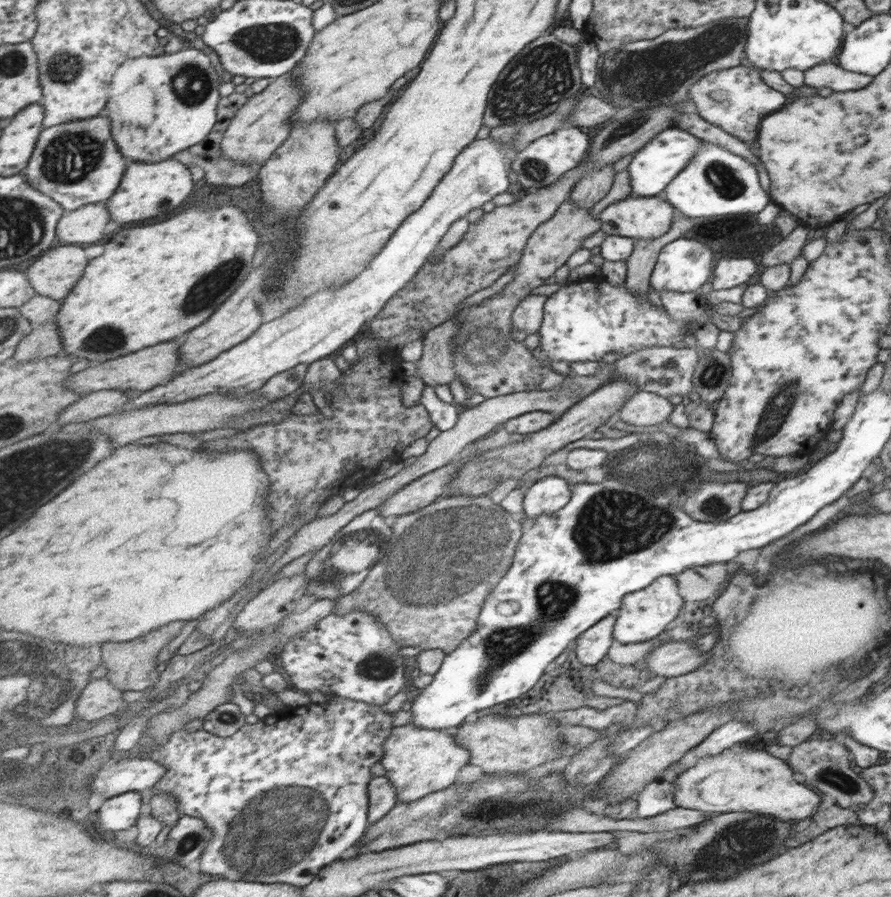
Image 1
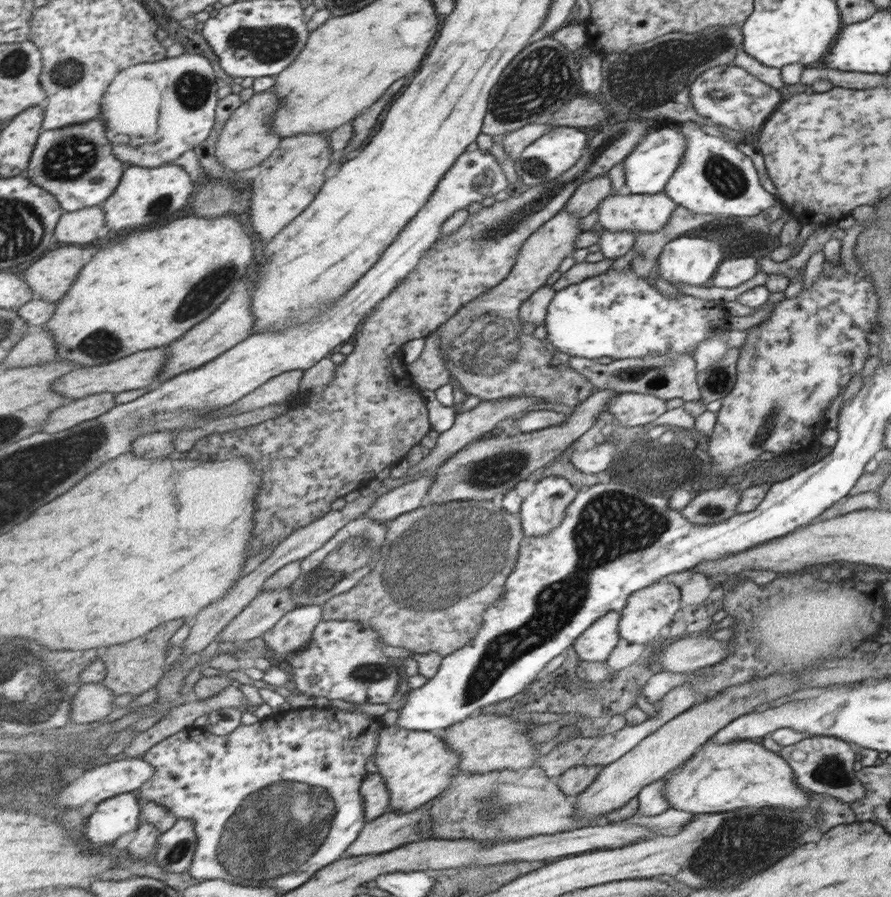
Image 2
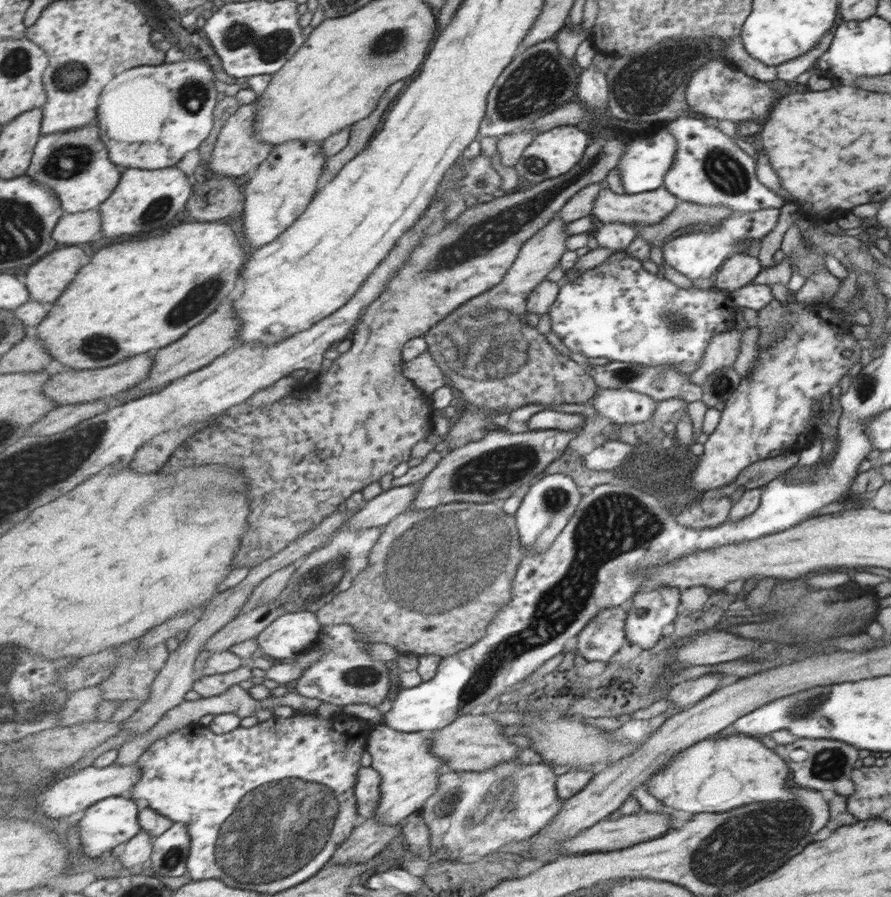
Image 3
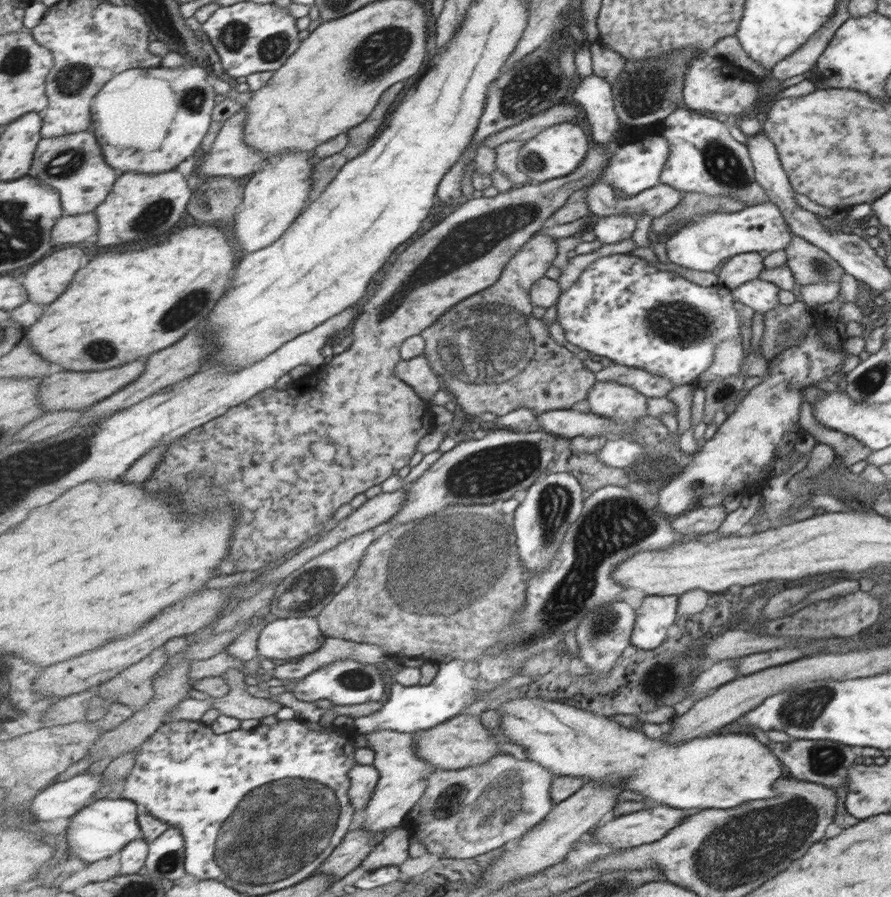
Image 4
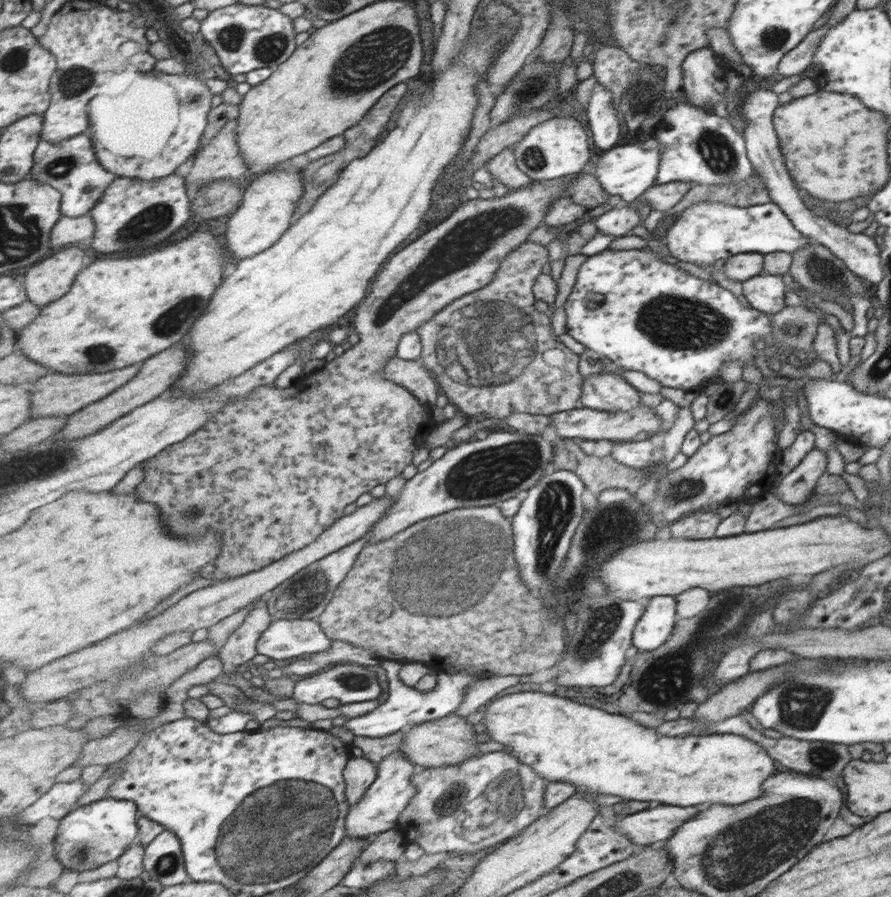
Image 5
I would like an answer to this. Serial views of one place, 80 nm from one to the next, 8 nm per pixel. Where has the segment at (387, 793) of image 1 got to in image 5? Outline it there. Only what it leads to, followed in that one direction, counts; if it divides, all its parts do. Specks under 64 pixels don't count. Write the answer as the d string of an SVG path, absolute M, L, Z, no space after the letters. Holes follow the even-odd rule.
M365 757L351 758L344 772L348 787L346 795L350 805L359 804L365 793L377 780L378 766Z

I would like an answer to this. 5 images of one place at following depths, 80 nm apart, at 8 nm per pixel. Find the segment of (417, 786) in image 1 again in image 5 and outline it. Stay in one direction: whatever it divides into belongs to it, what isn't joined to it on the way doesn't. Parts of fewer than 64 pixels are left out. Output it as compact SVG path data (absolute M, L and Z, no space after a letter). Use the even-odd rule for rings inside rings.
M396 750L378 764L377 780L359 804L352 805L347 817L347 833L352 837L377 836L398 826L401 813L412 802L418 788L412 778L419 768L403 751Z

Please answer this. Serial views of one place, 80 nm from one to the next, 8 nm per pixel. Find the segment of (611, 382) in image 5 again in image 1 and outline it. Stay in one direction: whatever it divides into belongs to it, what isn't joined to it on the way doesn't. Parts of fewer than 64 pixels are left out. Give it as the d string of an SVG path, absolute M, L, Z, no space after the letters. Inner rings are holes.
M638 390L621 407L617 422L633 427L663 424L667 423L672 410L673 405L662 395Z

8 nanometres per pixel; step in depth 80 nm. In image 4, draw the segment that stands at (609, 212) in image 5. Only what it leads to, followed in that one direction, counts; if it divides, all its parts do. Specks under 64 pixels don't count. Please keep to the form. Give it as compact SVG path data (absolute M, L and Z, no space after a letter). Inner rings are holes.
M631 214L596 218L593 232L600 244L619 244L635 230L636 217Z

